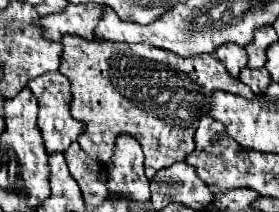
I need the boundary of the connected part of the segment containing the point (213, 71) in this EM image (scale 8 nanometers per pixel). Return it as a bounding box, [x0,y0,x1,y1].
[59,35,255,177]

